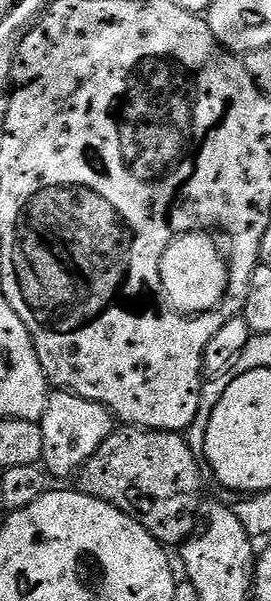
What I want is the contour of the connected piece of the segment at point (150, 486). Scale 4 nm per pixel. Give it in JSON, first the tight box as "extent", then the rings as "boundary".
{"extent":[75,425,202,545],"boundary":[[[121,425],[110,433],[107,441],[103,441],[103,445],[99,445],[99,449],[95,449],[93,456],[81,466],[75,476],[75,487],[85,495],[115,505],[115,509],[139,521],[139,525],[143,525],[143,529],[147,529],[147,533],[151,533],[151,537],[155,537],[162,545],[181,545],[185,540],[192,539],[198,530],[197,518],[201,515],[200,466],[202,464],[188,447],[184,434]]]}

